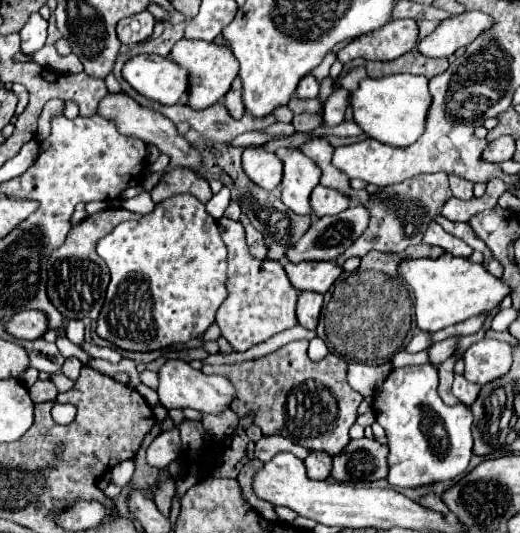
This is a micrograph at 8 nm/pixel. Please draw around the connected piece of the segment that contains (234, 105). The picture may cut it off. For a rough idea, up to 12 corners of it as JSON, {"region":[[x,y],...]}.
{"region":[[241,81],[225,95],[225,107],[233,119],[241,119],[245,109],[241,107]]}

